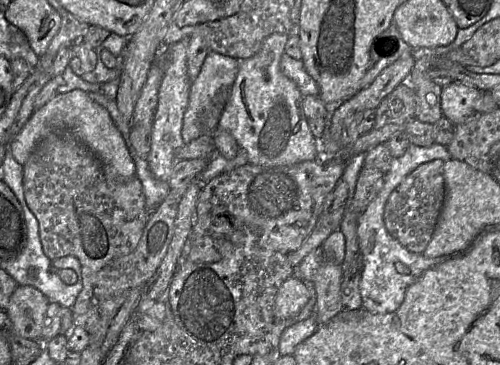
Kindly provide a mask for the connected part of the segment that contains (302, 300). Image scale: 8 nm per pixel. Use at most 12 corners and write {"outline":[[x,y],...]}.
{"outline":[[294,275],[279,288],[275,320],[297,315],[310,299]]}

